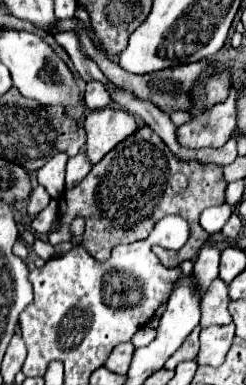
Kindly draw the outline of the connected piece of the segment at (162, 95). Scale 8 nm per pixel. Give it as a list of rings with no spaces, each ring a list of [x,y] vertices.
[[[59,20],[59,30],[75,30],[75,32],[79,34],[79,40],[83,42],[83,52],[99,64],[99,68],[103,70],[103,74],[105,74],[105,76],[107,76],[117,88],[131,92],[131,94],[133,94],[135,98],[139,98],[139,100],[153,102],[155,106],[159,106],[159,108],[165,110],[165,112],[171,112],[171,110],[173,110],[173,112],[177,112],[177,110],[185,110],[185,112],[187,112],[187,110],[191,110],[191,106],[193,106],[191,90],[193,90],[193,86],[197,84],[199,76],[201,76],[203,72],[207,72],[207,70],[215,70],[215,68],[217,68],[217,64],[203,60],[203,62],[193,62],[193,64],[183,64],[183,66],[175,66],[175,68],[167,68],[167,70],[159,70],[159,72],[155,72],[155,74],[135,76],[135,74],[125,72],[119,64],[115,64],[115,62],[109,60],[101,50],[97,50],[95,44],[91,42],[91,38],[89,38],[85,32],[79,32],[77,20]]]

